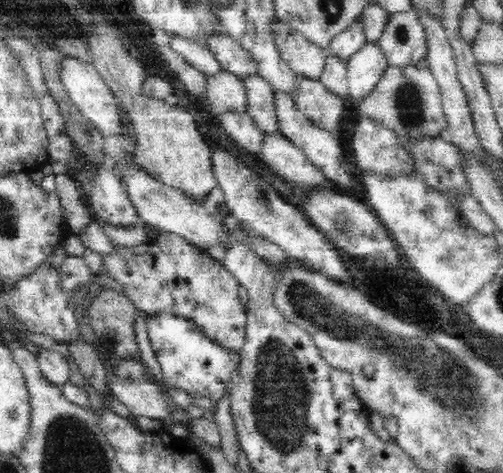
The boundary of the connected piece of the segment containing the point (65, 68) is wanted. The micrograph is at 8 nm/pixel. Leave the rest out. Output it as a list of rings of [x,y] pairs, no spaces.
[[[63,57],[57,61],[55,71],[58,84],[66,91],[66,97],[76,106],[76,109],[90,120],[104,135],[123,135],[123,125],[116,108],[116,96],[107,85],[103,75],[94,64]]]

